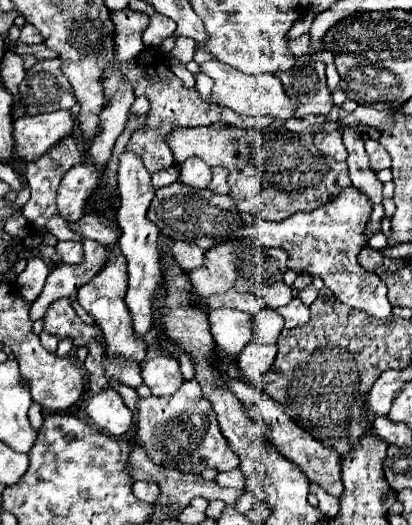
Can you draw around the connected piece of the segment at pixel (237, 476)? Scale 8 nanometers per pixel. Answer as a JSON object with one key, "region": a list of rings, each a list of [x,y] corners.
{"region":[[[236,468],[236,470],[230,470],[230,472],[220,472],[214,482],[218,486],[228,486],[228,488],[236,488],[236,490],[244,490],[244,474]]]}

